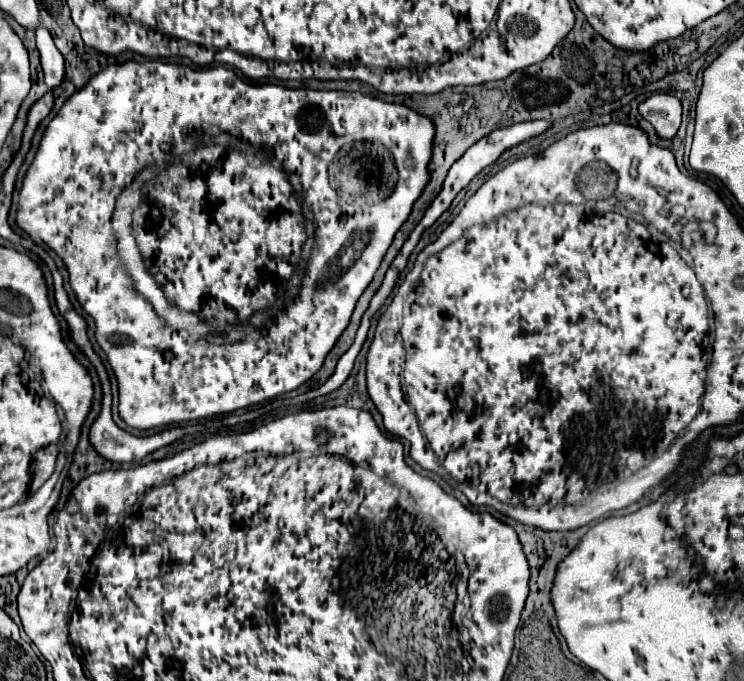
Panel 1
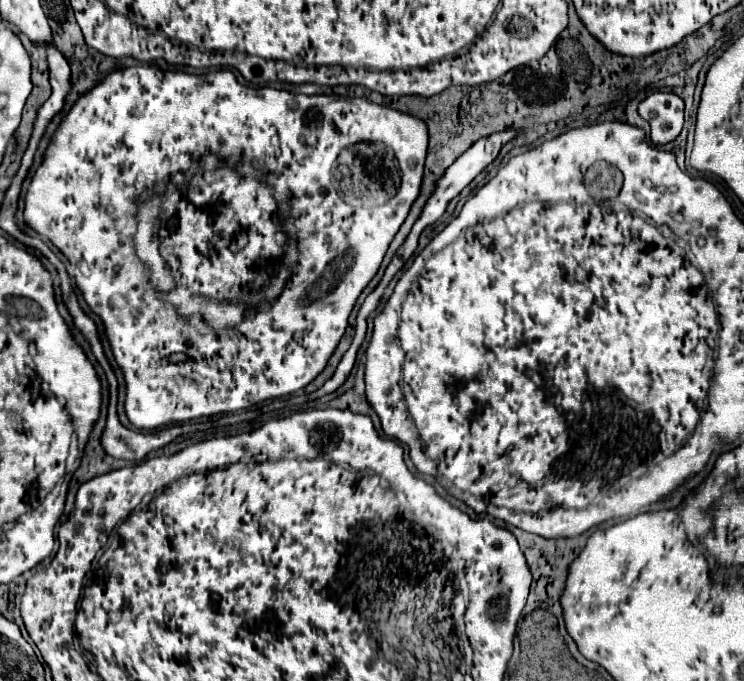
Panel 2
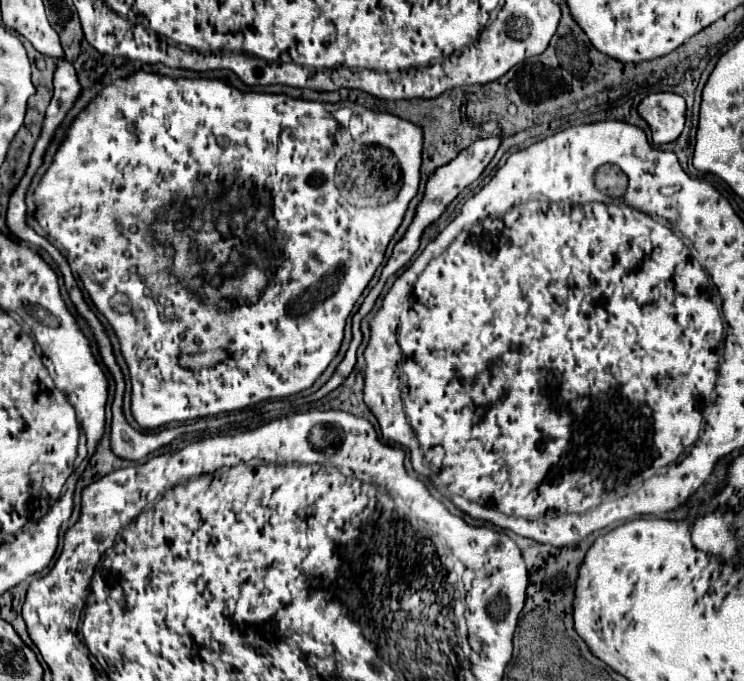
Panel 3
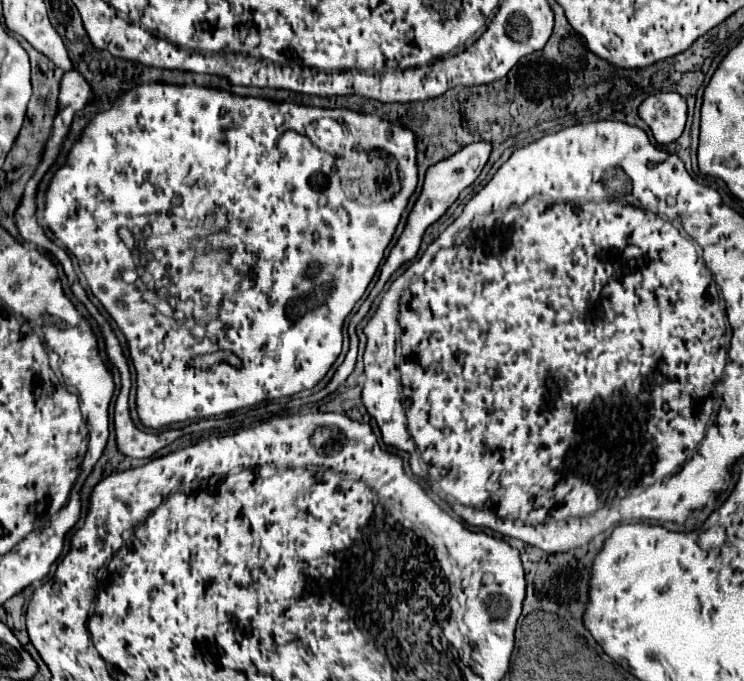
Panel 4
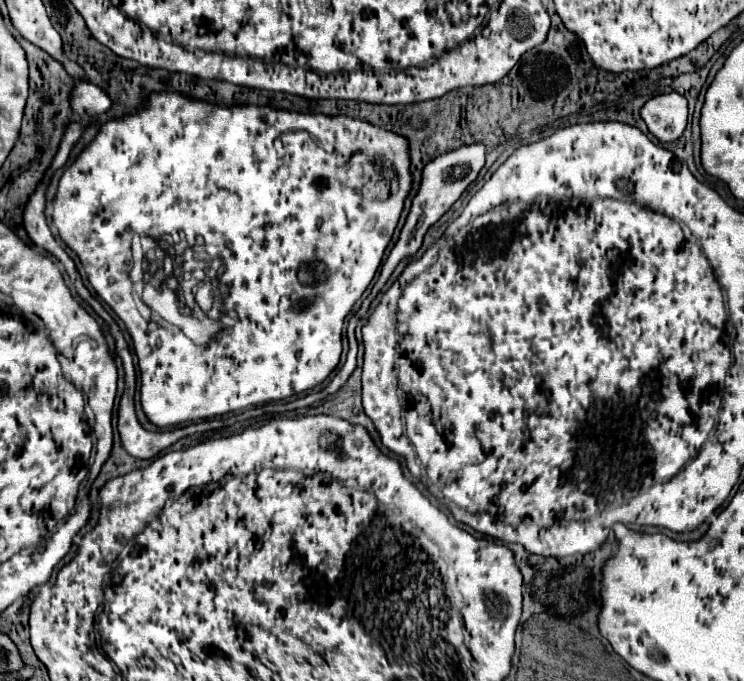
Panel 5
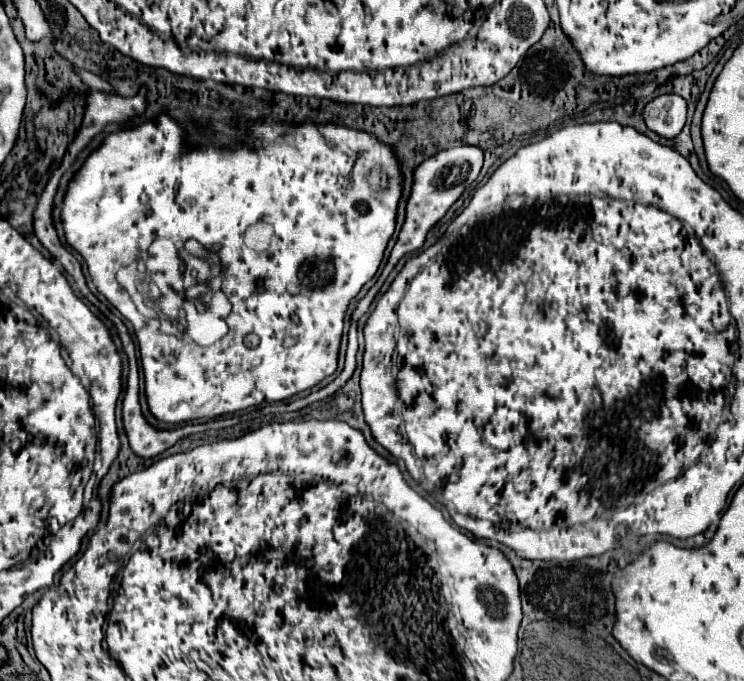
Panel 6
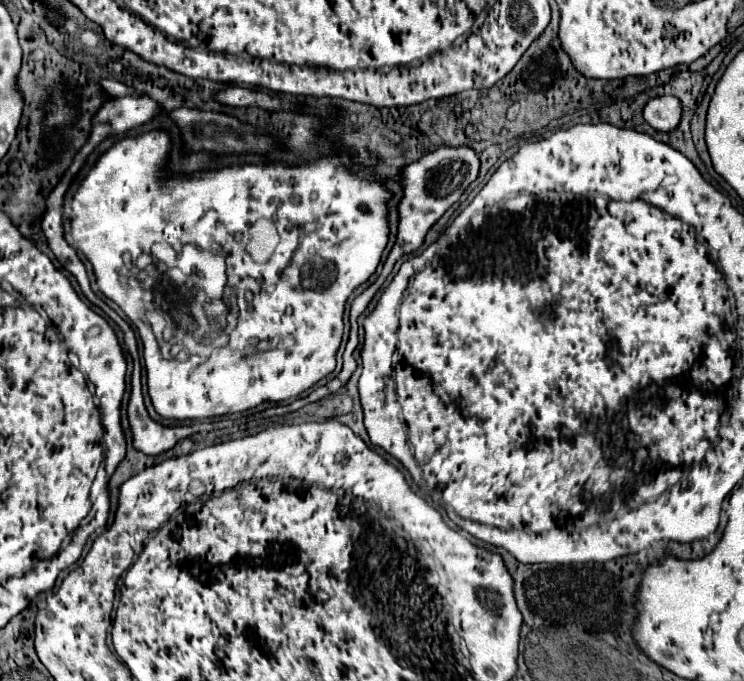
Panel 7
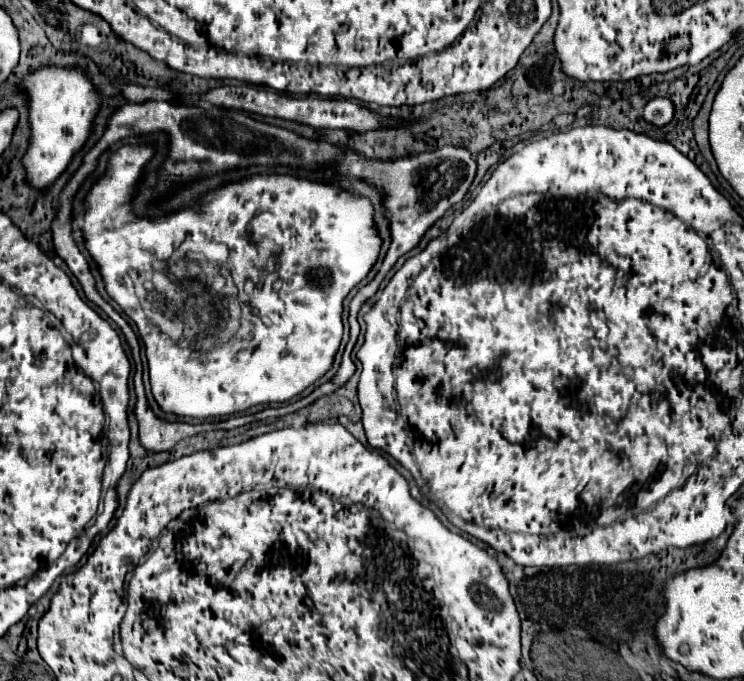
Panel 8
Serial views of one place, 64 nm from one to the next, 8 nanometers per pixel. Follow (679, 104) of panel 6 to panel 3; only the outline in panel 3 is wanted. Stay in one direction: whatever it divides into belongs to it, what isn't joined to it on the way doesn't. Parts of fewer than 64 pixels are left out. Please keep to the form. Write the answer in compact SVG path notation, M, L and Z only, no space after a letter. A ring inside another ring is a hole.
M658 92L640 102L638 114L648 122L654 144L660 146L674 142L682 134L686 122L686 102L674 92Z

